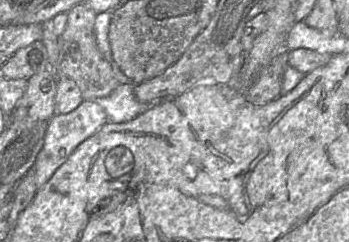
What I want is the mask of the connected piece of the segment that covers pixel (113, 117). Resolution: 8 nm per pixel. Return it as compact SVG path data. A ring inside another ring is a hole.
M132 83L120 84L110 95L93 100L105 110L108 123L128 122L161 102L139 102L134 87Z

